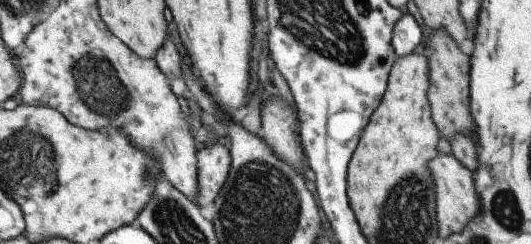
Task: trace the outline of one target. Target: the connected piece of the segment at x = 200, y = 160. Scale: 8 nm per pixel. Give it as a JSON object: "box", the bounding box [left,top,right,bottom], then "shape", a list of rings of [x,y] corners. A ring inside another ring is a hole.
{"box":[195,143,231,208],"shape":[[[220,143],[207,145],[197,152],[197,181],[199,191],[195,203],[201,208],[215,201],[225,185],[231,167],[231,153]]]}

